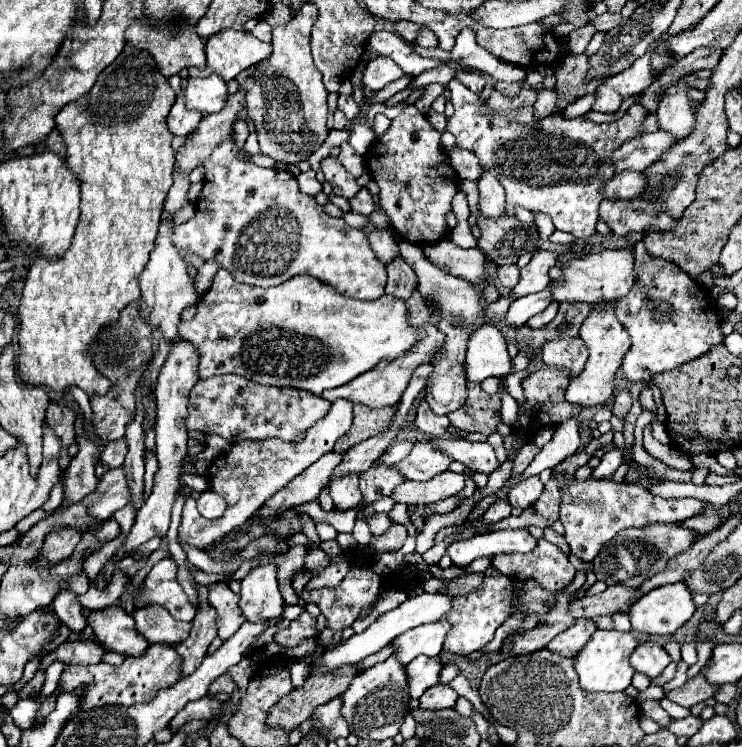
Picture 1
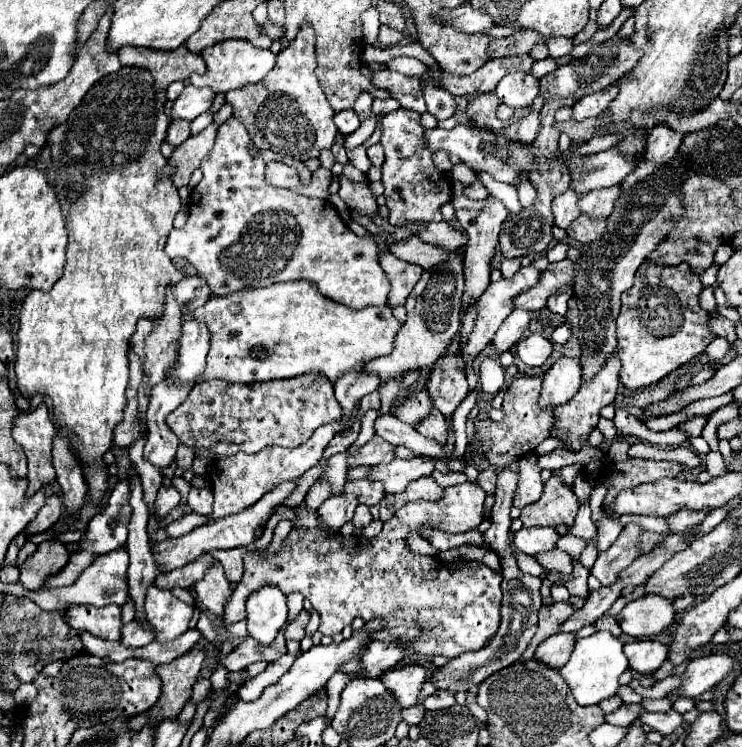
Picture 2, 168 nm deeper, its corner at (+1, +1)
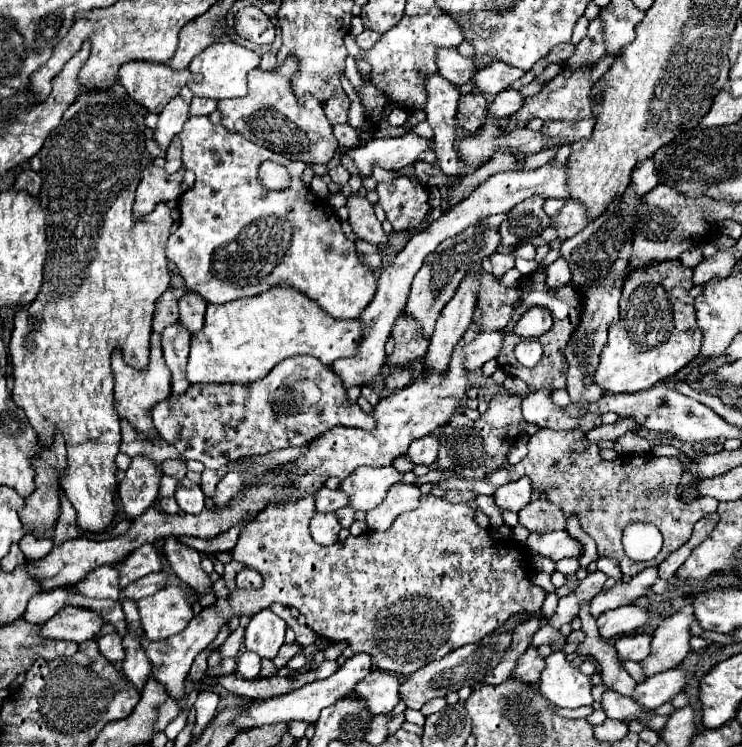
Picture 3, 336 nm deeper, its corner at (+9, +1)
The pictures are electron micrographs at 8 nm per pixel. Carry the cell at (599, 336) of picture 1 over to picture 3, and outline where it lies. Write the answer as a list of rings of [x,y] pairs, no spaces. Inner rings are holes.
[[[580,427],[570,431],[538,429],[528,439],[528,455],[518,465],[510,465],[508,469],[512,473],[512,481],[524,475],[530,477],[532,487],[540,487],[550,503],[560,507],[566,517],[576,513],[580,517],[582,529],[596,541],[598,555],[616,559],[624,577],[634,577],[648,565],[660,565],[672,551],[690,539],[692,527],[698,519],[718,509],[718,501],[710,497],[696,497],[692,501],[678,497],[678,477],[684,475],[684,469],[676,457],[620,455],[616,461],[606,461],[598,455],[596,445],[586,451],[572,449],[572,443],[580,443],[584,437],[586,433]],[[654,487],[662,487],[666,495],[658,499],[646,499],[646,491],[652,491]],[[640,521],[656,525],[664,535],[662,551],[646,563],[636,563],[626,557],[620,541],[624,527]]]

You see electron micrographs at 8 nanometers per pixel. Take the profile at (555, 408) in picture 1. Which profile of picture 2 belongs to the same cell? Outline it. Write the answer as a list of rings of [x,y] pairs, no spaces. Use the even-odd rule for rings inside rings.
[[[518,377],[512,381],[512,385],[508,387],[506,395],[504,395],[504,417],[502,421],[494,423],[490,419],[478,419],[474,423],[474,439],[468,443],[468,449],[474,453],[478,451],[478,455],[482,455],[492,467],[508,467],[512,463],[516,463],[522,455],[534,451],[544,439],[550,437],[552,431],[552,409],[540,409],[538,405],[538,395],[542,389],[542,379],[540,377]]]

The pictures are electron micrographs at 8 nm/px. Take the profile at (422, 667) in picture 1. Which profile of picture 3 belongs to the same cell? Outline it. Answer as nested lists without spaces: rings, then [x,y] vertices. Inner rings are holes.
[[[372,669],[356,687],[358,697],[366,699],[370,713],[390,713],[400,703],[400,685],[398,675],[382,669]]]

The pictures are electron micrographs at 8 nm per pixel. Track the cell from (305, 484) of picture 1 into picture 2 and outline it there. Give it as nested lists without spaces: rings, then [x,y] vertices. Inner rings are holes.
[[[296,479],[294,481],[288,481],[288,483],[280,483],[274,491],[266,493],[254,507],[248,507],[246,511],[240,511],[238,515],[230,515],[228,519],[216,519],[214,523],[208,523],[208,525],[202,525],[202,527],[196,527],[194,531],[190,531],[188,535],[184,537],[178,537],[178,539],[166,539],[166,541],[160,541],[156,543],[156,547],[152,549],[154,551],[154,559],[158,559],[158,567],[162,567],[164,573],[172,571],[172,569],[178,569],[190,561],[194,561],[196,557],[200,557],[204,551],[212,551],[212,549],[234,549],[234,547],[246,547],[254,541],[254,533],[256,529],[268,521],[268,515],[270,511],[282,503],[296,487]]]

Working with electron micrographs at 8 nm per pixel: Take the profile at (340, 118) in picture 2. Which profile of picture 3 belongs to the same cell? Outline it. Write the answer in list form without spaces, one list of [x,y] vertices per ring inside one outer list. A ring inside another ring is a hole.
[[[344,123],[344,125],[334,125],[334,135],[336,135],[338,143],[340,143],[342,147],[346,147],[346,149],[356,147],[358,141],[360,141],[356,129],[354,129],[352,125],[348,125],[348,123]]]

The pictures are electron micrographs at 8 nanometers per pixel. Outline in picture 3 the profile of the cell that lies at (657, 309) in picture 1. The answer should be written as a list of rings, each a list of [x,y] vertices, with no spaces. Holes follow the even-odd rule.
[[[662,261],[656,267],[634,269],[628,273],[622,289],[620,319],[608,329],[608,343],[600,355],[600,365],[590,377],[592,383],[600,385],[610,393],[638,393],[654,383],[678,373],[684,365],[698,357],[702,347],[702,329],[696,323],[694,299],[688,291],[694,287],[692,269],[684,267],[680,261]]]

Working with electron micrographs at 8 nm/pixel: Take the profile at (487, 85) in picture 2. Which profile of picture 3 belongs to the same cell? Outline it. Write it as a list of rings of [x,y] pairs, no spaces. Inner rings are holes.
[[[492,63],[486,69],[478,69],[470,81],[474,83],[474,93],[496,95],[498,91],[510,87],[522,75],[524,75],[522,69],[510,67],[506,63]]]

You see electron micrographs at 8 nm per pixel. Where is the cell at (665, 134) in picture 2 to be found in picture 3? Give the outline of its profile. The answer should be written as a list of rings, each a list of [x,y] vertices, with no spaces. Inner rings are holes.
[[[648,157],[644,161],[640,161],[634,171],[632,171],[632,183],[636,185],[638,195],[648,193],[650,189],[654,189],[658,185],[658,175],[656,175],[656,165],[654,159]]]

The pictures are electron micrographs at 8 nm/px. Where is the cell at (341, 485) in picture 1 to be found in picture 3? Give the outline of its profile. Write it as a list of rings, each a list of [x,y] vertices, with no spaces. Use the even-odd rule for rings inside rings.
[[[316,511],[312,521],[310,521],[310,535],[318,545],[330,545],[338,541],[338,531],[340,531],[340,521],[336,513],[322,513]]]

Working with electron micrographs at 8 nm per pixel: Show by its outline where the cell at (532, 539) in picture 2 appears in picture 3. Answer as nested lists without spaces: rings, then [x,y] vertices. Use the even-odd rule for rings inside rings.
[[[550,531],[550,533],[530,533],[526,539],[526,549],[532,555],[542,555],[552,561],[560,561],[566,557],[582,555],[582,547],[576,539],[568,535],[568,531]]]

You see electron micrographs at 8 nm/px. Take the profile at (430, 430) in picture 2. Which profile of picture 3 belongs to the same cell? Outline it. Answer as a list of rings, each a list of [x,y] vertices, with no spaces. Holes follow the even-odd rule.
[[[424,435],[420,439],[414,439],[410,443],[410,449],[408,449],[408,455],[410,459],[420,465],[432,465],[436,461],[436,455],[438,455],[438,449],[440,449],[440,441],[434,437],[434,435]]]

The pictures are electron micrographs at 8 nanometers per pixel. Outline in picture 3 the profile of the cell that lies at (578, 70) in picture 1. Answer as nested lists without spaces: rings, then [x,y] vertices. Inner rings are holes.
[[[532,195],[508,211],[500,225],[504,247],[518,247],[520,243],[538,237],[546,227],[550,227],[550,217],[542,209],[544,201],[546,199],[540,195]]]

